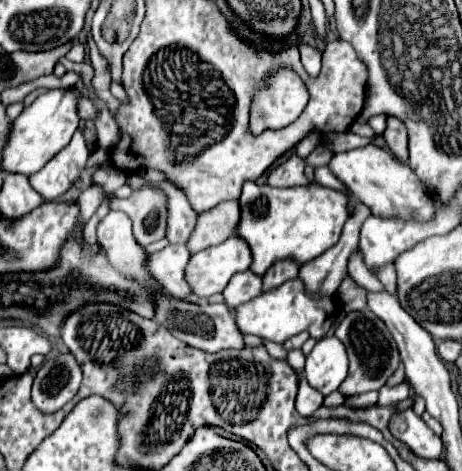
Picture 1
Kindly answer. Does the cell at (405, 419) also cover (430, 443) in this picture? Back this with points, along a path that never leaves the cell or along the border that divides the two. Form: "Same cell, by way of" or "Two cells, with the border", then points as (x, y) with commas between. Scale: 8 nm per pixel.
Same cell, by way of (423, 434)

